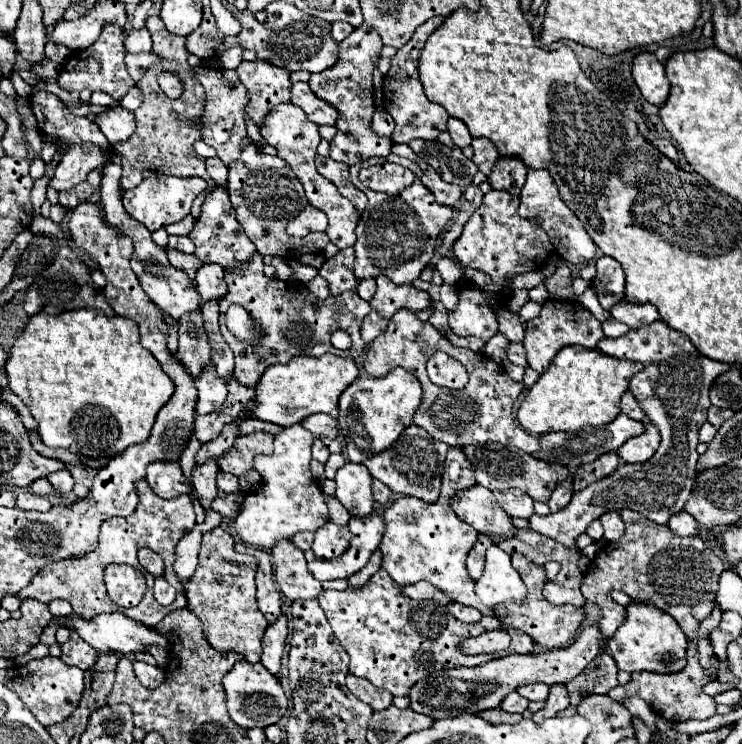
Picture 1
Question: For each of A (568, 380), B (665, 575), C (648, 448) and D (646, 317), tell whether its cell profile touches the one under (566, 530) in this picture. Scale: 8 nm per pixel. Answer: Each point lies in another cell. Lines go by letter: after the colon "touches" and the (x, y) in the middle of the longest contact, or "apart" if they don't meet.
A: touches (615, 356)
B: touches (643, 515)
C: touches (656, 448)
D: touches (646, 325)

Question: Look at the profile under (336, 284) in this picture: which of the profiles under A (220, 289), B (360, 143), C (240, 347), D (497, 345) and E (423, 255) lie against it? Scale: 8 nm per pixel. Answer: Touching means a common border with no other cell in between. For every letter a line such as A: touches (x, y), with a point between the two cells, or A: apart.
A: apart
B: apart
C: touches (343, 291)
D: apart
E: touches (353, 265)

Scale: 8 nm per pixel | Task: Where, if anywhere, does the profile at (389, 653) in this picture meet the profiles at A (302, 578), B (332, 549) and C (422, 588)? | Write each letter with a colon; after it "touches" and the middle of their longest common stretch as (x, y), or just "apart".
A: touches (332, 589)
B: apart
C: touches (421, 599)

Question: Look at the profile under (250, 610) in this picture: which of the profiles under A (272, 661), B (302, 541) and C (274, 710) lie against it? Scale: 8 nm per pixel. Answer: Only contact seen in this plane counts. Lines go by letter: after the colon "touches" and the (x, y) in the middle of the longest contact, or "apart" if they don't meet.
A: touches (260, 643)
B: apart
C: touches (250, 662)

